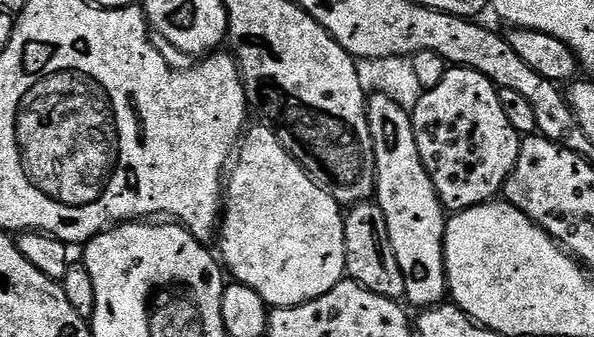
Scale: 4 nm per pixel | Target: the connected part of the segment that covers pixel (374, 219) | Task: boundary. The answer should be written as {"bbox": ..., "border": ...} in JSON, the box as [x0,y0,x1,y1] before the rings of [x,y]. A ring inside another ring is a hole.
{"bbox":[344,200,406,301],"border":[[[375,200],[361,201],[344,213],[344,250],[346,251],[346,273],[351,280],[382,295],[391,301],[400,301],[406,291],[406,279],[402,279],[402,267],[394,259],[394,247],[390,247],[390,231],[386,231],[386,215],[382,215]]]}

